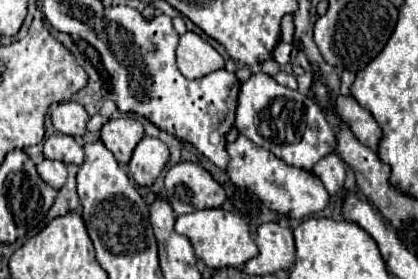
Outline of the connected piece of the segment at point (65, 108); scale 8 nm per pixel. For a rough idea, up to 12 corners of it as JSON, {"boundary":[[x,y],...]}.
{"boundary":[[75,101],[53,109],[51,121],[57,133],[81,139],[89,113]]}

